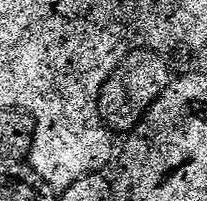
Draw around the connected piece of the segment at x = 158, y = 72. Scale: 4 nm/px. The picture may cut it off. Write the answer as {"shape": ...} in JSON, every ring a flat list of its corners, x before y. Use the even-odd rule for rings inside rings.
{"shape":[[154,49,131,51,104,85,98,108,103,123,110,128,111,132,133,131,150,112,152,105,162,96,164,89,168,89,168,85,172,82,172,74,170,75,170,67,162,55,165,54]]}

